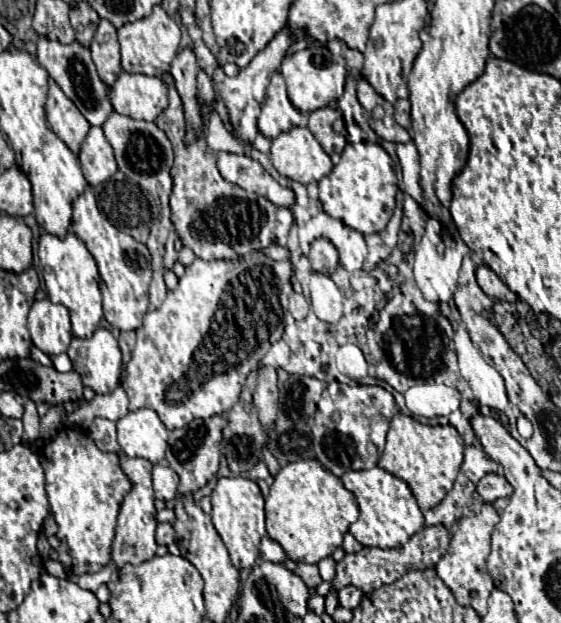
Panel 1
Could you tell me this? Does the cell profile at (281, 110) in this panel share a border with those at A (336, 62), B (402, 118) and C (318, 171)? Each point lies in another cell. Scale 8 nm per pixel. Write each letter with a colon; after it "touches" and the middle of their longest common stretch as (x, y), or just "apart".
A: touches (287, 94)
B: apart
C: touches (286, 130)

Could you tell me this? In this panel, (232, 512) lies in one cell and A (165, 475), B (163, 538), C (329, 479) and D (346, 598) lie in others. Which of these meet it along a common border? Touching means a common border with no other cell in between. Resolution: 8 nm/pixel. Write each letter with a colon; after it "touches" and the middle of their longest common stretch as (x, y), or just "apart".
A: apart
B: apart
C: touches (265, 516)
D: apart

